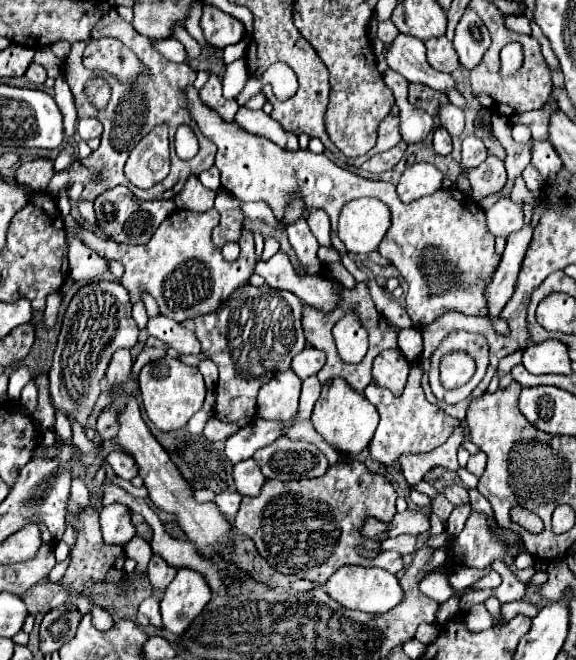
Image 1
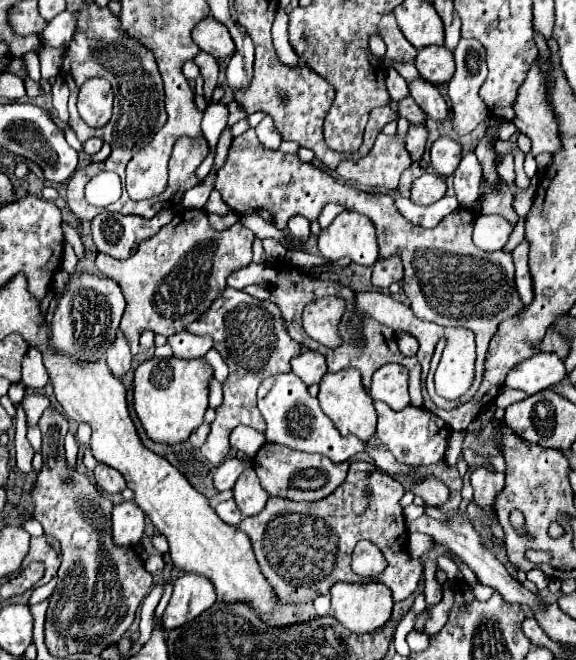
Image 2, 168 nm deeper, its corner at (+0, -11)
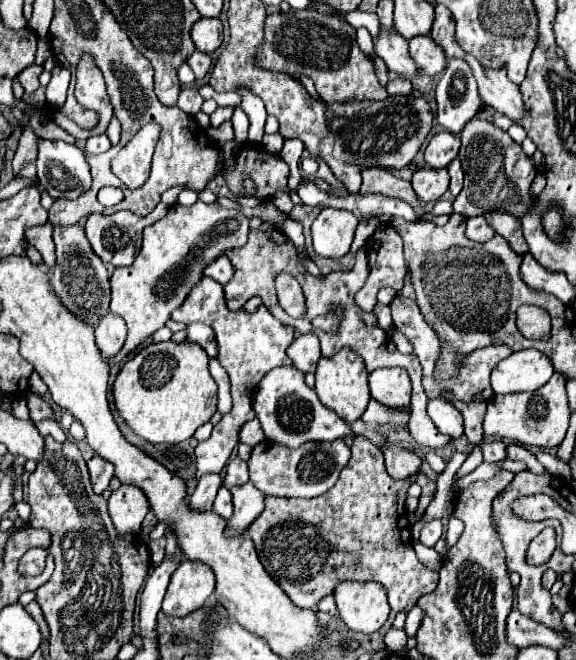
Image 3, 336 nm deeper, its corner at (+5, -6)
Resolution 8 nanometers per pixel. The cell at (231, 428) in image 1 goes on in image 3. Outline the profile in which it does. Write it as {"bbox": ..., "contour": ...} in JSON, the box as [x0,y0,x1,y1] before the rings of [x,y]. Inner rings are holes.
{"bbox":[239,418,265,446],"contour":[[[253,418],[251,422],[247,422],[243,428],[241,428],[241,434],[239,434],[239,440],[249,444],[249,446],[255,446],[259,442],[265,440],[265,434],[263,434],[263,428],[259,424],[257,418]]]}

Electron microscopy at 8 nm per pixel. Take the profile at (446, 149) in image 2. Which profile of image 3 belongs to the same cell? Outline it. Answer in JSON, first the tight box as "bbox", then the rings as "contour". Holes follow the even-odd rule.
{"bbox":[425,132,459,168],"contour":[[[449,132],[435,134],[425,148],[425,162],[433,168],[445,168],[459,154],[459,136]]]}

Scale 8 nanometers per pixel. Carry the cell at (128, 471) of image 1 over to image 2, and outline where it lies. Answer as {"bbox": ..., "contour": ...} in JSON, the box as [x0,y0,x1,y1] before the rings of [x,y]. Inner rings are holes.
{"bbox":[94,463,126,493],"contour":[[[98,463],[98,467],[94,469],[94,475],[96,475],[98,487],[102,487],[102,489],[108,491],[108,493],[120,493],[120,491],[126,489],[124,477],[122,477],[116,469],[112,469],[110,465]]]}

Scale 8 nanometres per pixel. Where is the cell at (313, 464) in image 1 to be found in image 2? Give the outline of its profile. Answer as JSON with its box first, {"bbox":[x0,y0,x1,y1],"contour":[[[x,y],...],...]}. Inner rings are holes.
{"bbox":[254,443,348,501],"contour":[[[266,443],[254,457],[254,469],[258,473],[262,489],[272,497],[286,497],[294,501],[318,501],[330,495],[344,481],[348,465],[348,461],[332,463],[324,455],[304,453],[276,443]]]}

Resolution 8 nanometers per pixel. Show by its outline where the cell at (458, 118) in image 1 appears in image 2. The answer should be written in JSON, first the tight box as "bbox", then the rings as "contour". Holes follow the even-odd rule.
{"bbox":[410,79,450,123],"contour":[[[424,79],[414,81],[410,85],[410,95],[430,119],[434,119],[438,123],[444,123],[446,119],[450,119],[450,109],[448,109],[448,105],[436,85],[432,85]]]}

